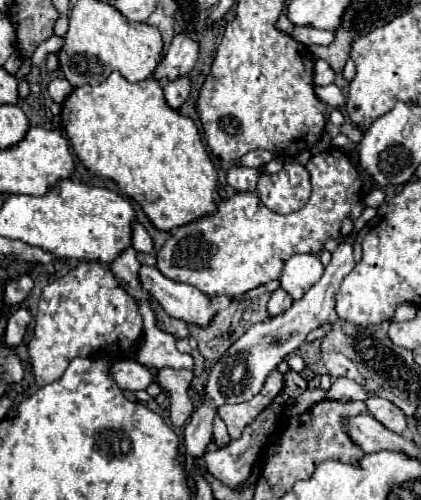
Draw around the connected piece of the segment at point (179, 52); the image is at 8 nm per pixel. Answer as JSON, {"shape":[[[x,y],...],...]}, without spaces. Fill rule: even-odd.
{"shape":[[[176,34],[166,56],[162,58],[158,68],[154,70],[152,78],[154,80],[176,80],[180,76],[186,76],[198,60],[198,54],[200,54],[198,50],[200,50],[198,42],[194,42],[188,36]]]}

